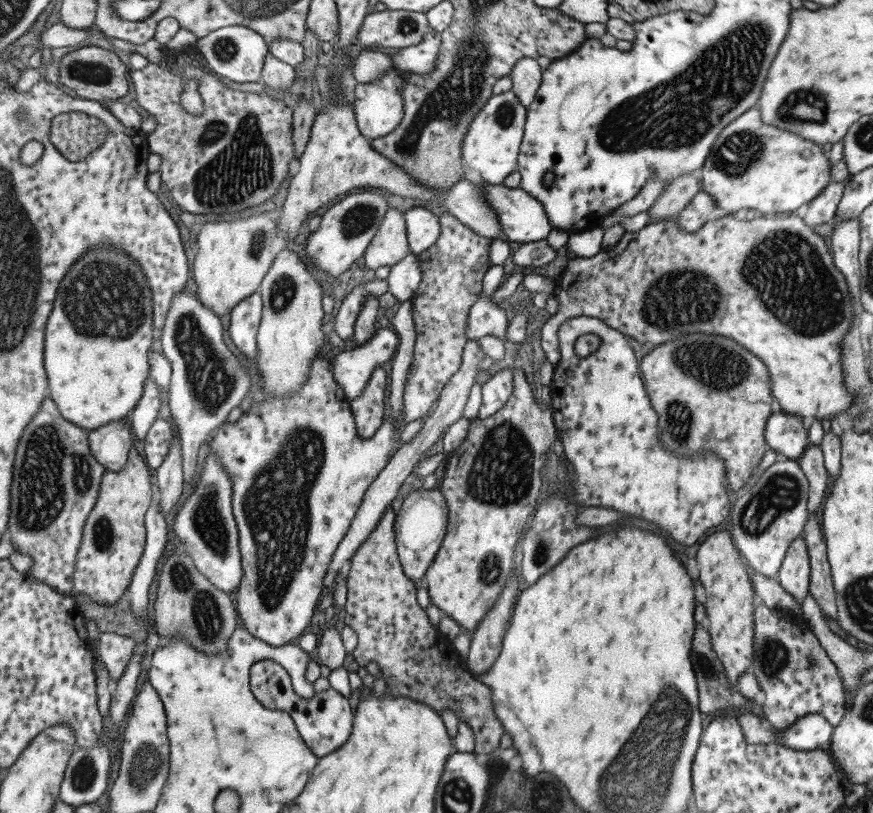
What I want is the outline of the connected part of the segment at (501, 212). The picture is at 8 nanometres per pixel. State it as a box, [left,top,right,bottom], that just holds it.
[480,181,554,244]

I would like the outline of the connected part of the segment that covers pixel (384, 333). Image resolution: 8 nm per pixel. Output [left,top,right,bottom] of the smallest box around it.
[330,327,399,401]

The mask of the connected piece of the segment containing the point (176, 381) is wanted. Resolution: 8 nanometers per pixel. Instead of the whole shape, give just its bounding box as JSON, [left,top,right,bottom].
[160,288,254,485]

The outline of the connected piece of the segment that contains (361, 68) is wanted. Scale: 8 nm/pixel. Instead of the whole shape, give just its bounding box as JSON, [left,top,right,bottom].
[352,50,394,83]

